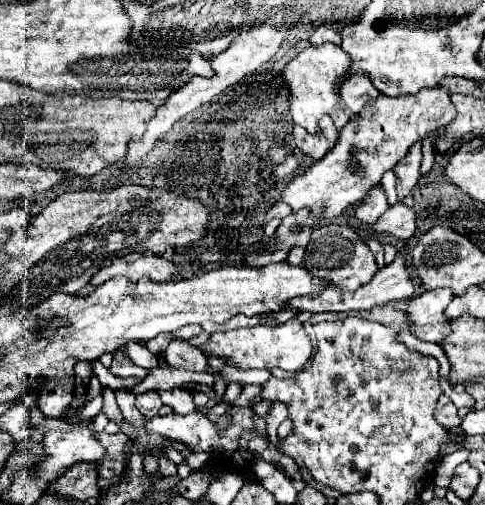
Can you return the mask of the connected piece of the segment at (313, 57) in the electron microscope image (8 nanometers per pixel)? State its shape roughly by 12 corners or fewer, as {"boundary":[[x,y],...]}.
{"boundary":[[334,43],[306,47],[280,79],[292,121],[316,133],[338,107],[350,57]]}

